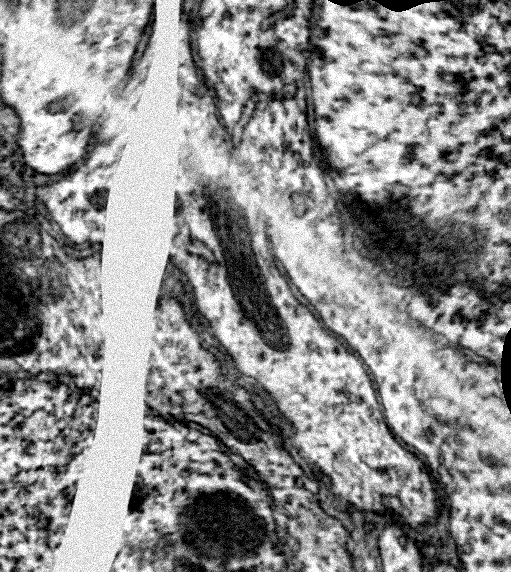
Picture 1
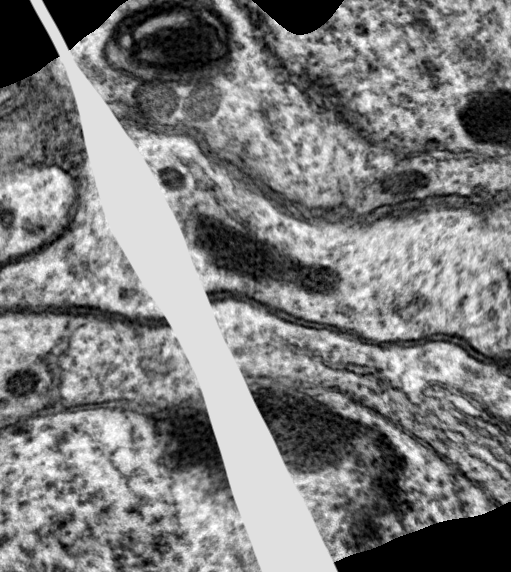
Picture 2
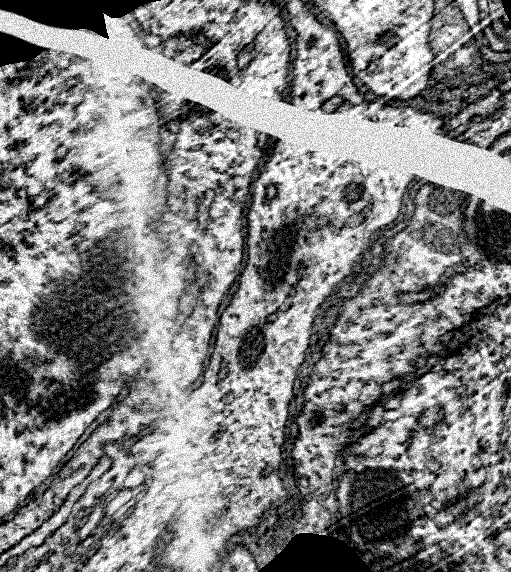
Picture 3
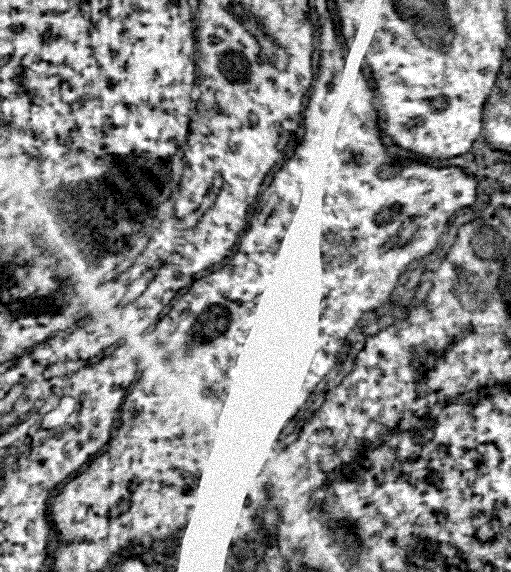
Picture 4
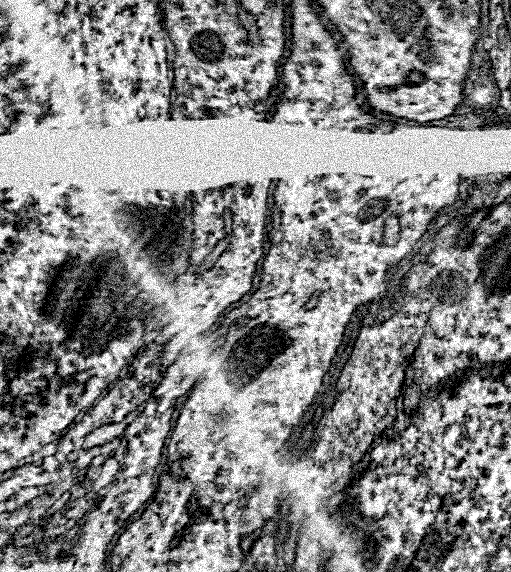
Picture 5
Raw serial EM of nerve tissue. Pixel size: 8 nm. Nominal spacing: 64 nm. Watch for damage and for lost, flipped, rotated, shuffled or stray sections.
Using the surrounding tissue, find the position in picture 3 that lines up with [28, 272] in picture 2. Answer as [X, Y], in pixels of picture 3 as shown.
[327, 61]

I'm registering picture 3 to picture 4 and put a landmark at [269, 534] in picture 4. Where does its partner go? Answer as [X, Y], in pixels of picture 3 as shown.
[304, 489]

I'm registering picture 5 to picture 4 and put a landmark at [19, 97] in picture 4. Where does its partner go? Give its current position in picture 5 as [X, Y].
[6, 113]

